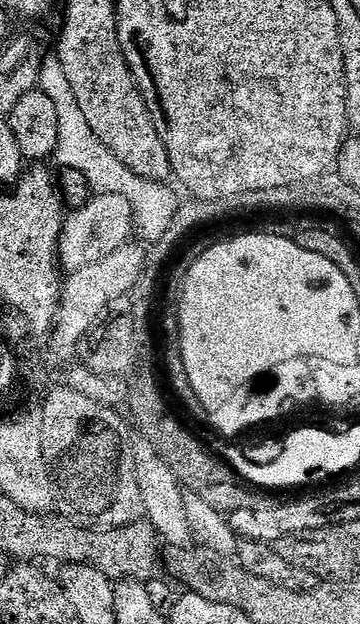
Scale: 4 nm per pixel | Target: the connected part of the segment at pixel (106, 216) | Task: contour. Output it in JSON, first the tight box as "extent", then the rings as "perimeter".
{"extent":[59,194,136,273],"perimeter":[[[95,194],[90,198],[92,200],[84,208],[77,209],[72,216],[70,213],[63,224],[62,238],[59,239],[59,260],[68,273],[85,270],[85,266],[93,266],[93,262],[109,258],[109,254],[124,248],[136,231],[133,206],[129,206],[121,194]]]}

